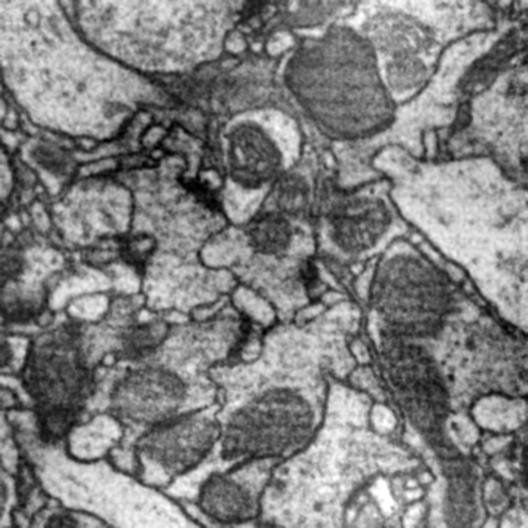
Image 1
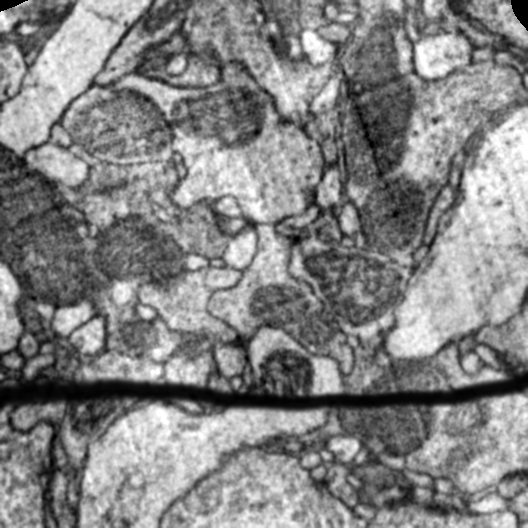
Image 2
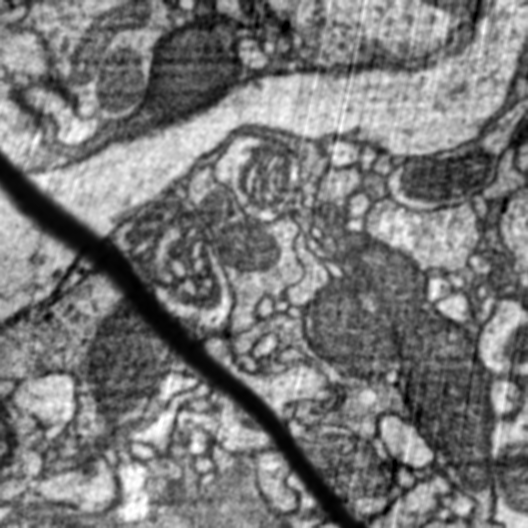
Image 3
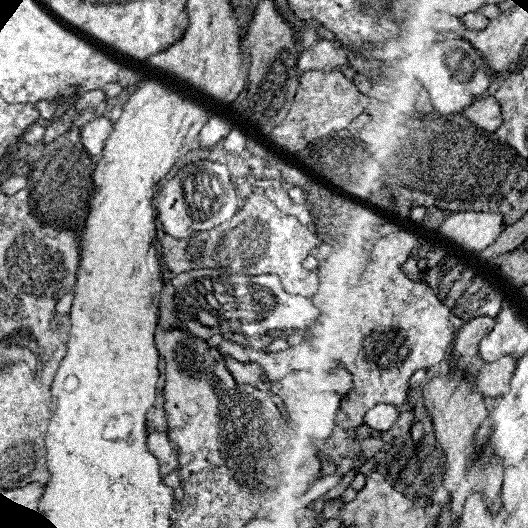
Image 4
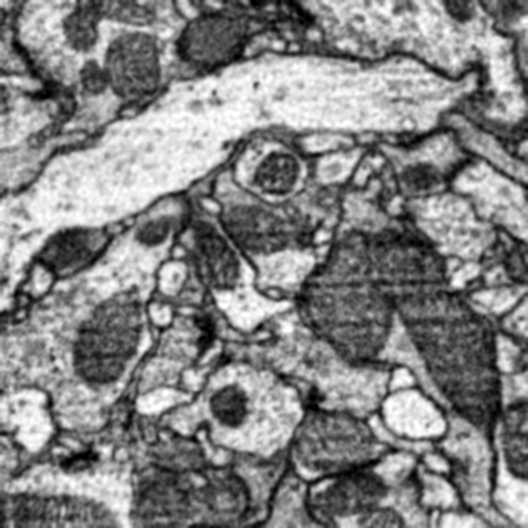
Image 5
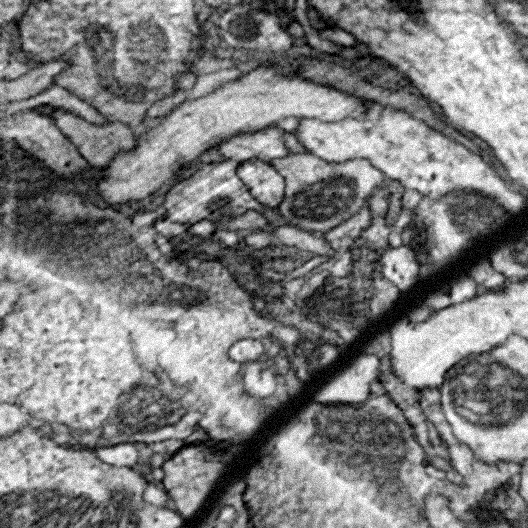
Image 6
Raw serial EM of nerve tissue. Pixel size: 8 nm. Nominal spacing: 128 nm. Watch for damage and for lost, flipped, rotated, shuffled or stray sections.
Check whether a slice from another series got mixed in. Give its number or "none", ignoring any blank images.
none

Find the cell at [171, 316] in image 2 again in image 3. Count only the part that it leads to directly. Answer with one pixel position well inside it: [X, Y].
[316, 275]

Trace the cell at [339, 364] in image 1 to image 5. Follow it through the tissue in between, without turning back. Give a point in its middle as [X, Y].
[252, 412]

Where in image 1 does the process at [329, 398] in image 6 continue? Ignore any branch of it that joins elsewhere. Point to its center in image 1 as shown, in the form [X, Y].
[90, 441]

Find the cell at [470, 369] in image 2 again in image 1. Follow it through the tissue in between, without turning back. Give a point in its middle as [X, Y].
[430, 143]

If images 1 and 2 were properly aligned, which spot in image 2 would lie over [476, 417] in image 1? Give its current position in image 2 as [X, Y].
[417, 59]

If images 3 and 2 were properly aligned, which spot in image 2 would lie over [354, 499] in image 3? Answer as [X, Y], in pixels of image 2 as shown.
[90, 100]

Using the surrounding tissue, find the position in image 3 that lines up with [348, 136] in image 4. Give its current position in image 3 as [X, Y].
[427, 273]

